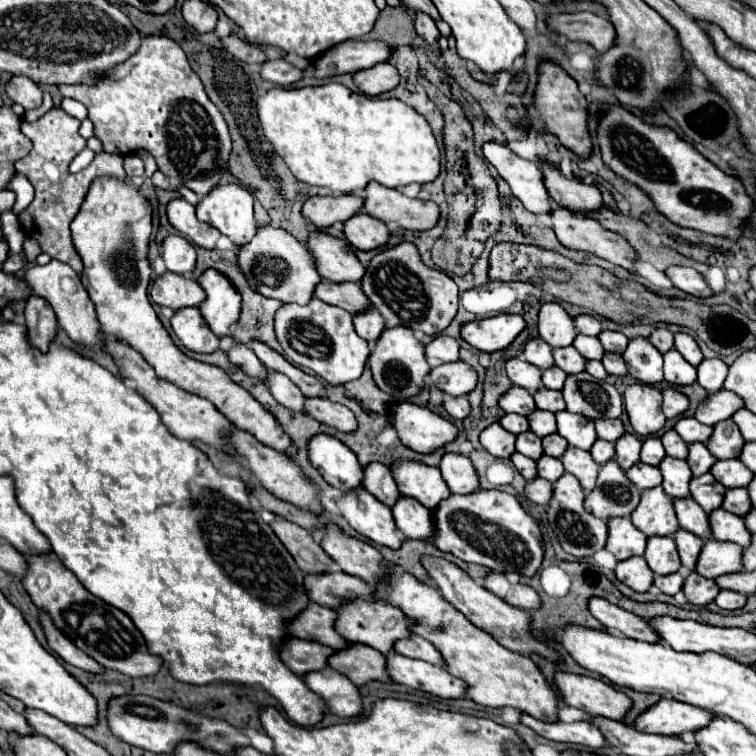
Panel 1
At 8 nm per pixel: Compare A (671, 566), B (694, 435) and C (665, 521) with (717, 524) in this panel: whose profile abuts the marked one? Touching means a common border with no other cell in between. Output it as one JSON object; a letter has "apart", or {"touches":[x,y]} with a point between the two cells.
{"A":"apart","B":"apart","C":"apart"}

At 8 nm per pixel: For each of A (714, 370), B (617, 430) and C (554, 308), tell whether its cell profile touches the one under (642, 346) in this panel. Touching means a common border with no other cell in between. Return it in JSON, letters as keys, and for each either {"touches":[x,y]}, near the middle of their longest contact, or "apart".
{"A":"apart","B":"apart","C":"apart"}

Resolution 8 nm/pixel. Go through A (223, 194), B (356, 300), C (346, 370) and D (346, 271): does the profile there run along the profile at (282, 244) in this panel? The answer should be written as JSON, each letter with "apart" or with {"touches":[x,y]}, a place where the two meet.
{"A":{"touches":[250,239]},"B":{"touches":[315,286]},"C":{"touches":[297,303]},"D":{"touches":[312,260]}}

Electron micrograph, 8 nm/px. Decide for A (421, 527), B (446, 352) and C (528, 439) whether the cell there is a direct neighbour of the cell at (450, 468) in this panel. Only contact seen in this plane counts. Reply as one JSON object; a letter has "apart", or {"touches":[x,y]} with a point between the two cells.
{"A":"apart","B":"apart","C":"apart"}

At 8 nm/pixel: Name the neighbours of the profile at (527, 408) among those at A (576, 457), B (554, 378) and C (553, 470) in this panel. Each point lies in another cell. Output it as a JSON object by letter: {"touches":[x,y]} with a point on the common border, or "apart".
{"A":"apart","B":"apart","C":"apart"}

